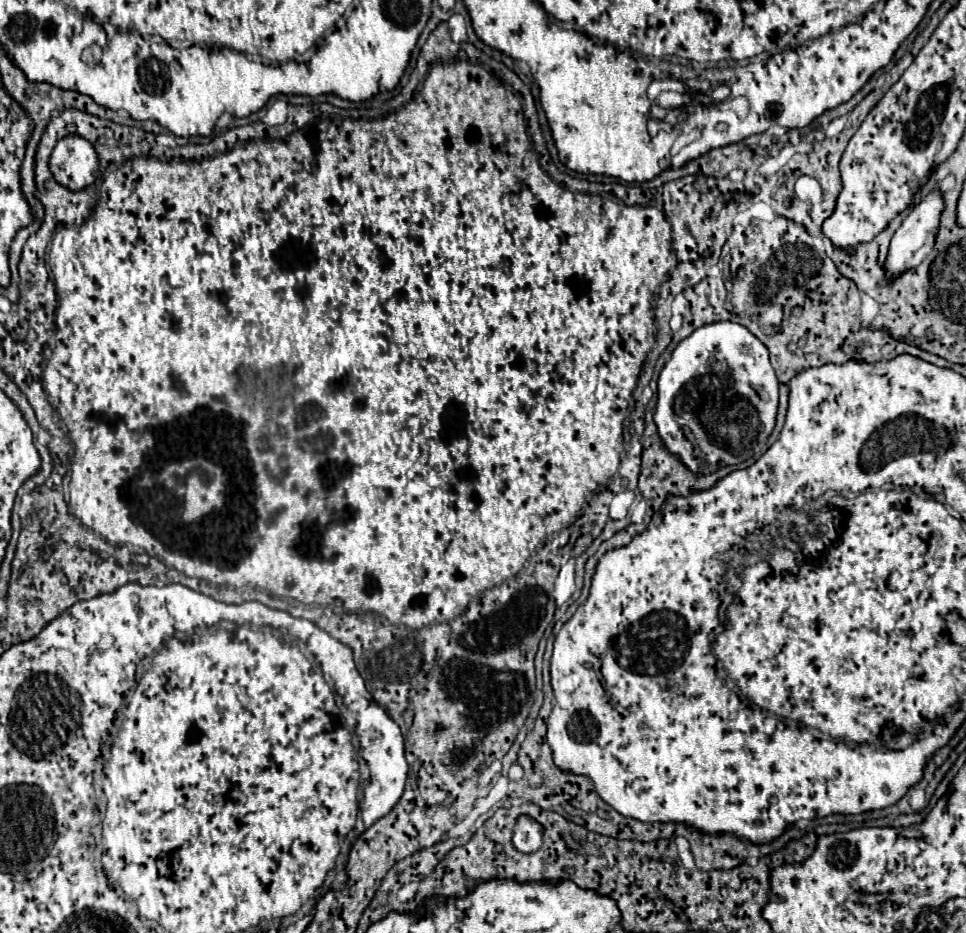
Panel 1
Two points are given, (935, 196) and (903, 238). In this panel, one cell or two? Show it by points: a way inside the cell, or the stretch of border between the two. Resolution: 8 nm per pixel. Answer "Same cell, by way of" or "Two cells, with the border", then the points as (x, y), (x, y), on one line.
Same cell, by way of (920, 227)

